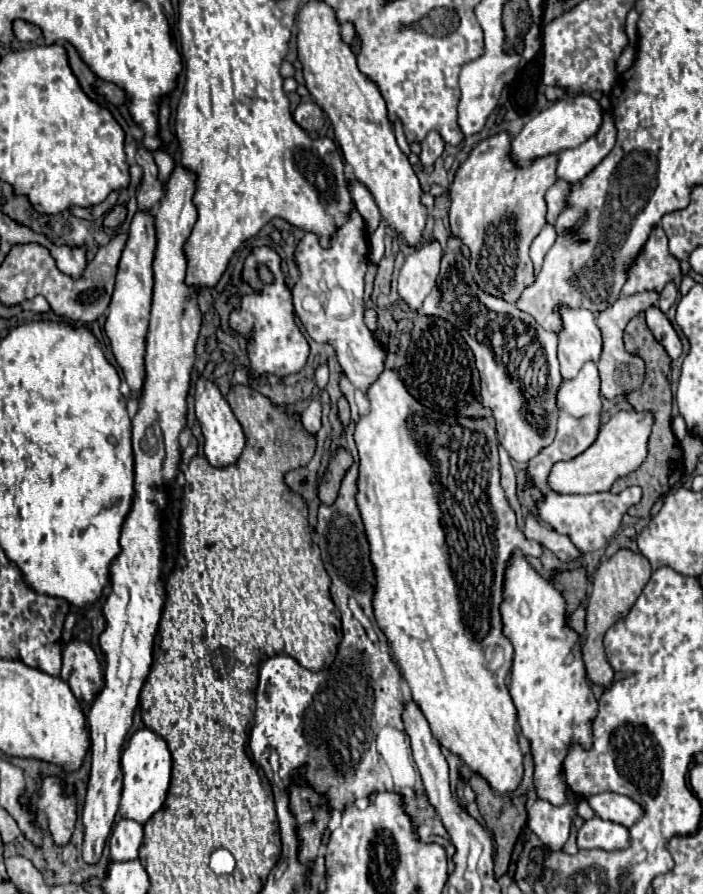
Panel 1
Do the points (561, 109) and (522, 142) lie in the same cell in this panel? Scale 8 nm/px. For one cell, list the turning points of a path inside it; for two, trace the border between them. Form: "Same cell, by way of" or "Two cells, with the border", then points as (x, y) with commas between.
Same cell, by way of (553, 129)

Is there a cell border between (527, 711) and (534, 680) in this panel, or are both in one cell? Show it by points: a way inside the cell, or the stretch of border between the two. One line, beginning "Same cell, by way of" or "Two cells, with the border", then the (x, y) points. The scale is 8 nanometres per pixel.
Same cell, by way of (530, 693)

